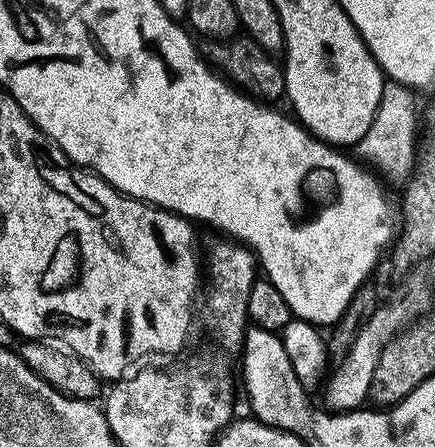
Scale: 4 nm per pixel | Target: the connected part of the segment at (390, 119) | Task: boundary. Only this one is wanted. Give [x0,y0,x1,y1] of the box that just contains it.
[357,83,418,183]

